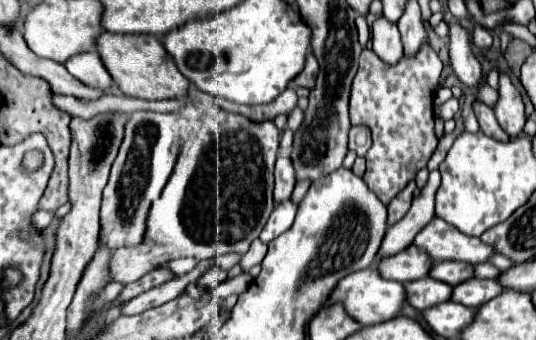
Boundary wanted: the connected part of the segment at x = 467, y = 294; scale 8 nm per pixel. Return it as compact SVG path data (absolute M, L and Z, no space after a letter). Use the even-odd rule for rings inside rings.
M473 278L467 280L463 284L457 284L453 288L453 300L471 308L479 308L485 302L493 300L495 296L499 296L501 292L505 292L505 288L497 282L497 280L481 280L481 278Z

